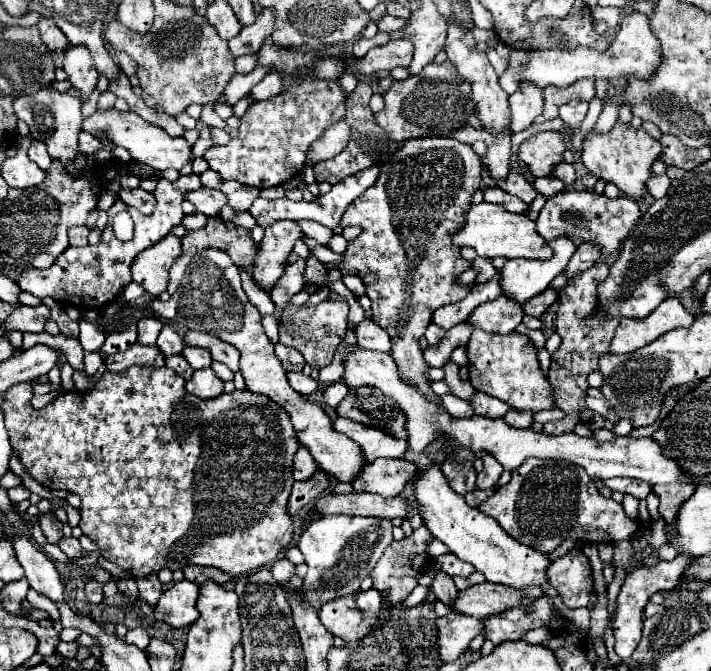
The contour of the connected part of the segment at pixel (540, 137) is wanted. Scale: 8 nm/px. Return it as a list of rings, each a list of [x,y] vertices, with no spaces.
[[[538,132],[518,148],[518,158],[532,172],[534,178],[550,176],[552,168],[562,162],[562,152],[566,150],[566,142],[560,132]]]

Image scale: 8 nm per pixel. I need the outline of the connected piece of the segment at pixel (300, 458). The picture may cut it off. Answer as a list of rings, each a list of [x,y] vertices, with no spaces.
[[[300,446],[300,450],[294,456],[294,480],[308,480],[312,478],[312,474],[316,474],[318,466],[314,462],[314,458],[310,456],[308,448]]]

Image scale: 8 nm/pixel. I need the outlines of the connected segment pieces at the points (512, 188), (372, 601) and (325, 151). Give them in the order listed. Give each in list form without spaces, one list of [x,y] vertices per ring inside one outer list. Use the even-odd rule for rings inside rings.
[[[510,172],[508,174],[508,180],[502,184],[502,190],[518,196],[526,204],[530,204],[536,198],[536,194],[538,194],[536,188],[532,186],[532,182],[524,174],[518,174],[518,172]]]
[[[374,588],[358,594],[358,608],[362,612],[370,612],[370,614],[380,616],[380,602],[382,602],[382,598],[380,598],[380,594],[376,594]]]
[[[340,120],[332,124],[310,148],[308,148],[308,164],[316,164],[320,160],[328,160],[344,150],[350,138],[350,126]]]

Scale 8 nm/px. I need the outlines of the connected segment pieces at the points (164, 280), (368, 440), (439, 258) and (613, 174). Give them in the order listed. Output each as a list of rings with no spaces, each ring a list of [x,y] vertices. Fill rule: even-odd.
[[[168,234],[158,244],[136,256],[136,260],[132,262],[134,282],[142,284],[146,292],[160,296],[162,292],[166,292],[168,286],[168,266],[172,266],[178,254],[180,254],[180,238]]]
[[[336,418],[334,428],[348,438],[352,438],[364,452],[366,462],[374,462],[380,456],[390,456],[390,458],[402,458],[406,454],[406,440],[398,438],[394,434],[388,434],[380,428],[366,426],[360,422],[352,422],[346,418]]]
[[[432,136],[432,138],[412,138],[402,144],[402,148],[382,166],[382,172],[374,186],[364,190],[344,212],[340,226],[360,226],[360,236],[348,242],[344,252],[344,262],[340,268],[342,274],[358,274],[366,284],[366,294],[372,300],[372,320],[382,326],[392,338],[392,358],[398,364],[400,376],[404,382],[418,386],[428,398],[438,400],[430,390],[430,380],[424,376],[428,364],[422,358],[418,346],[420,336],[432,322],[436,308],[458,302],[466,298],[470,286],[458,286],[454,280],[470,268],[472,262],[466,262],[460,256],[460,248],[452,246],[450,236],[460,230],[464,214],[470,208],[470,196],[480,188],[482,162],[480,156],[468,146],[454,138]]]
[[[616,124],[606,134],[596,134],[596,132],[588,134],[588,138],[584,142],[584,150],[582,150],[582,162],[596,178],[614,184],[624,196],[640,200],[640,198],[650,196],[646,182],[652,176],[650,168],[652,168],[654,160],[660,158],[658,156],[660,152],[662,152],[660,142],[650,138],[642,128],[634,130],[632,126]]]

